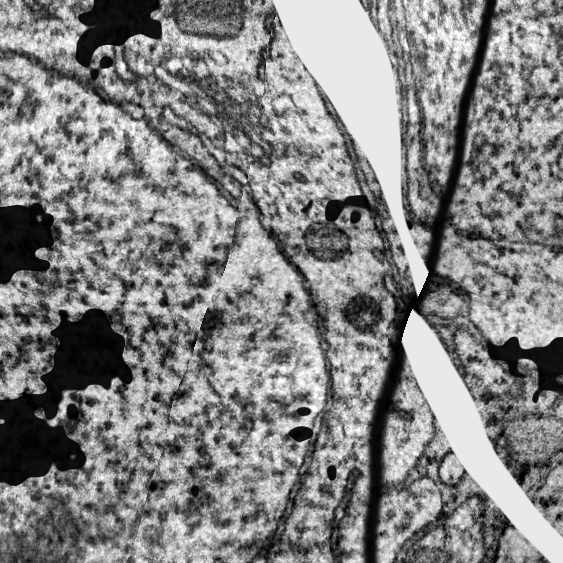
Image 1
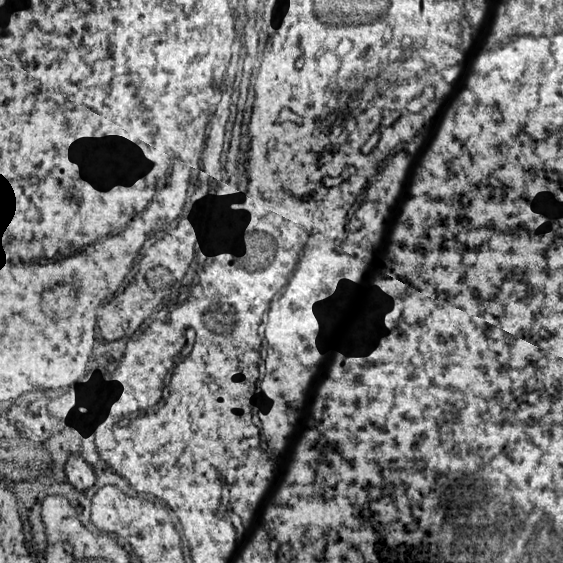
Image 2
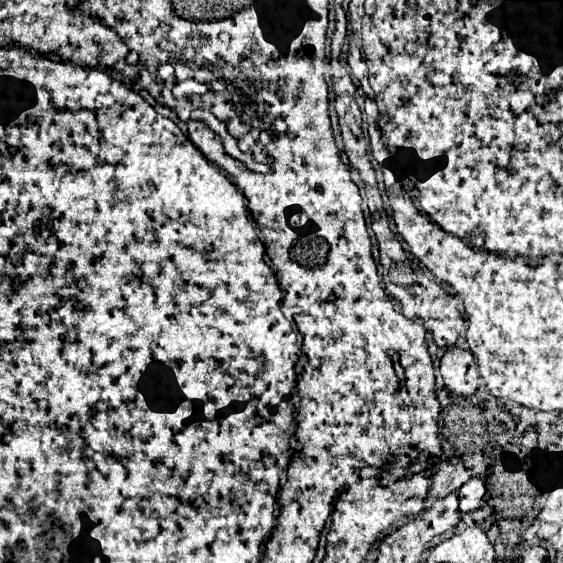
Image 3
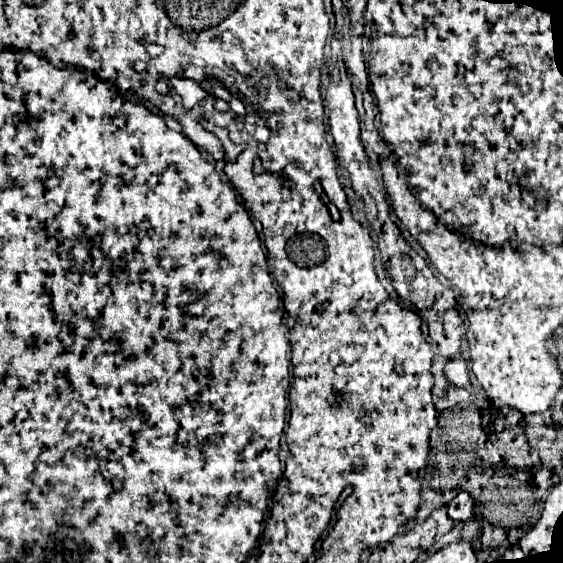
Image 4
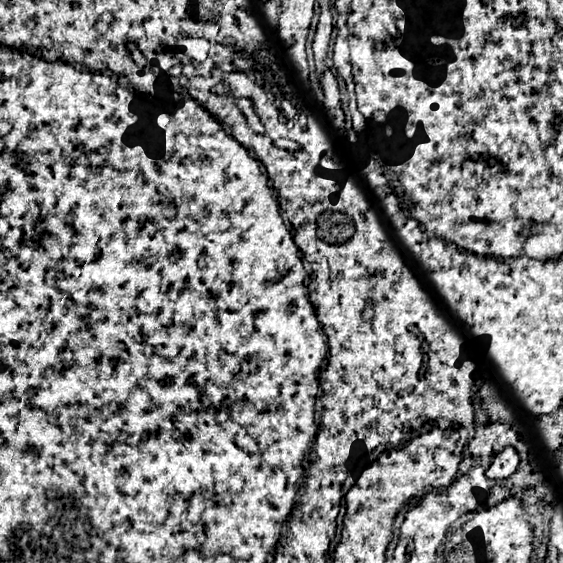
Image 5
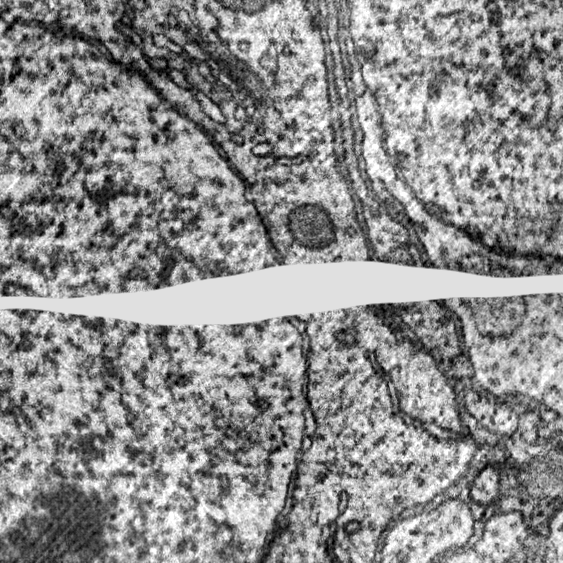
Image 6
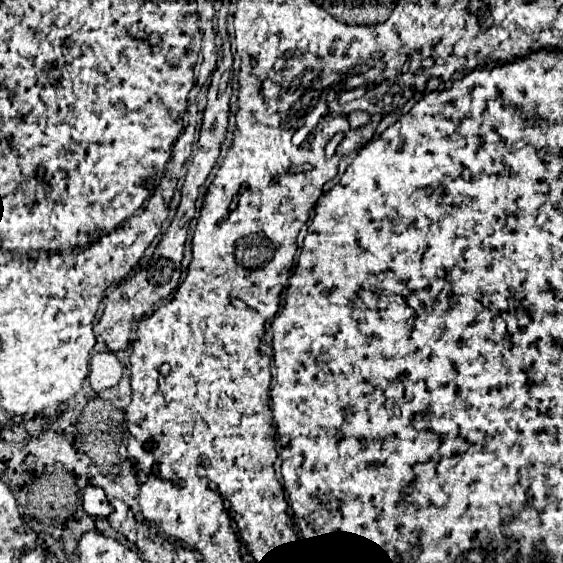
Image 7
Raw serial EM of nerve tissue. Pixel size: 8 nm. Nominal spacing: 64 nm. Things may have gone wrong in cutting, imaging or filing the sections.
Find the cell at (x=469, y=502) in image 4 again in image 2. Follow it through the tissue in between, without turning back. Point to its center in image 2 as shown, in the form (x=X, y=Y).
(x=79, y=474)

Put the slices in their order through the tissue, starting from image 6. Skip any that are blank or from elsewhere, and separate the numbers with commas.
6, 2, 1, 5, 3, 7, 4

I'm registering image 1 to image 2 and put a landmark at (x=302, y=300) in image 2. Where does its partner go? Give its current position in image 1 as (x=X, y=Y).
(x=279, y=291)

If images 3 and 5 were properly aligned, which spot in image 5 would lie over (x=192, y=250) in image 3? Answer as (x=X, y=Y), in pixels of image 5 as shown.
(x=213, y=229)

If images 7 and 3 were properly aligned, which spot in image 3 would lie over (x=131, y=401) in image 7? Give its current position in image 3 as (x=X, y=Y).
(x=431, y=401)

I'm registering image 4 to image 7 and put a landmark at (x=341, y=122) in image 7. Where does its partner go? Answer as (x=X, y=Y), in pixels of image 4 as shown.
(x=221, y=122)

